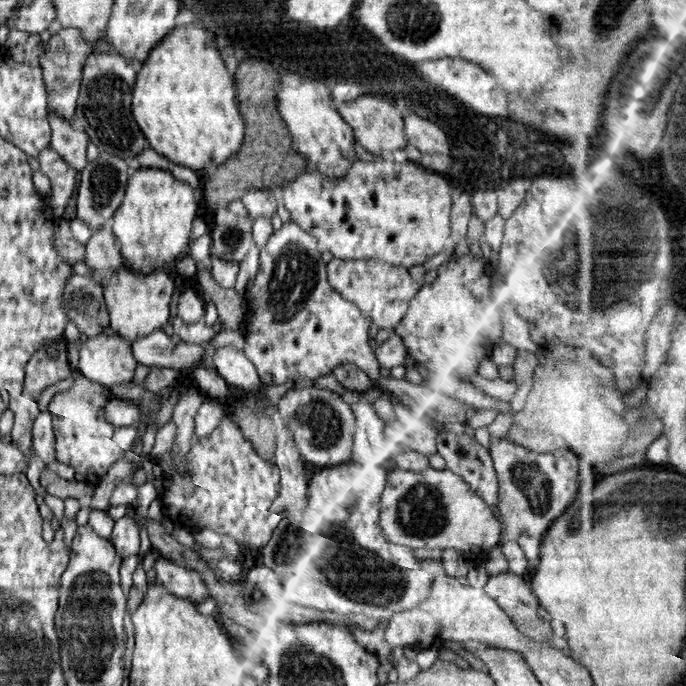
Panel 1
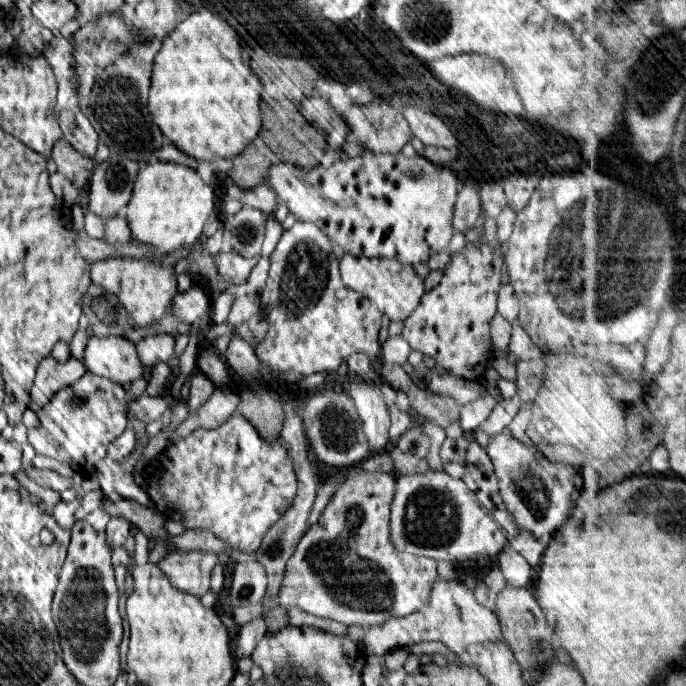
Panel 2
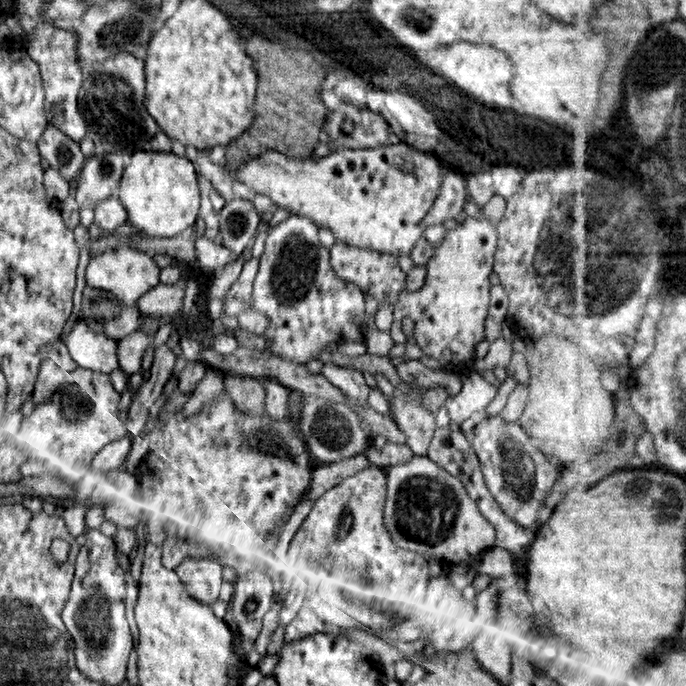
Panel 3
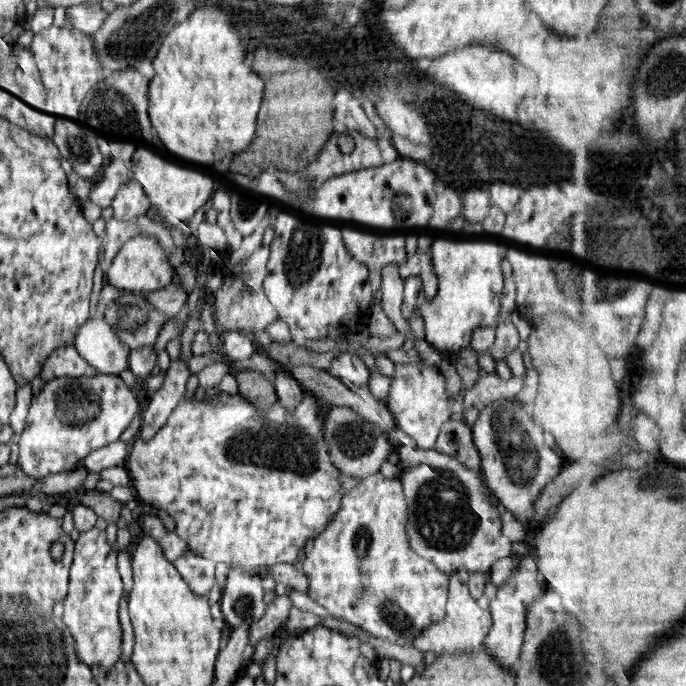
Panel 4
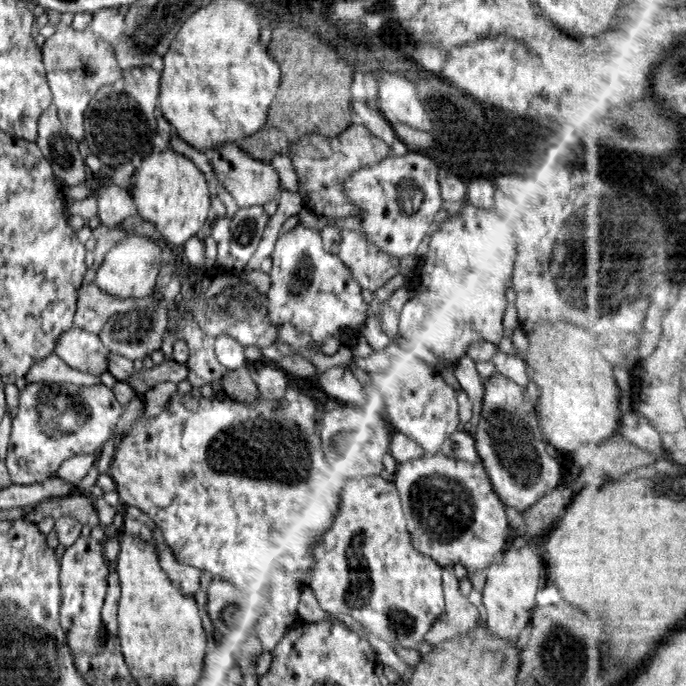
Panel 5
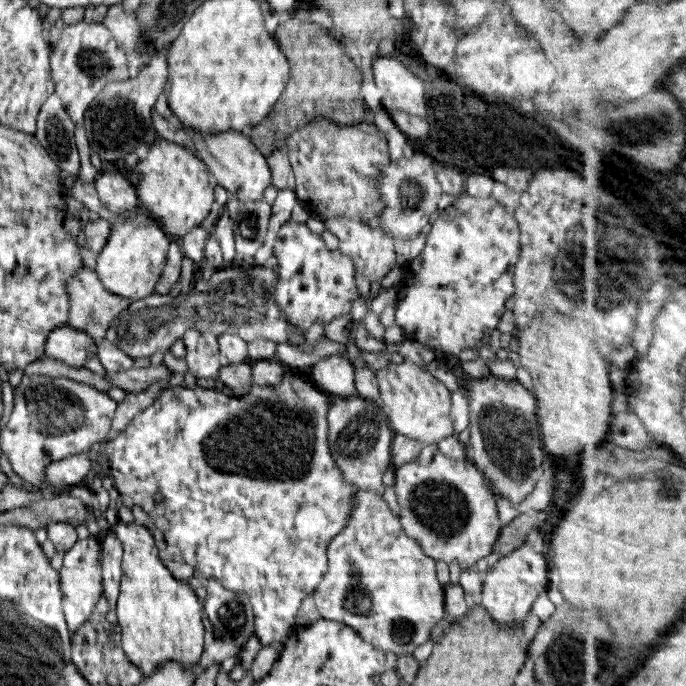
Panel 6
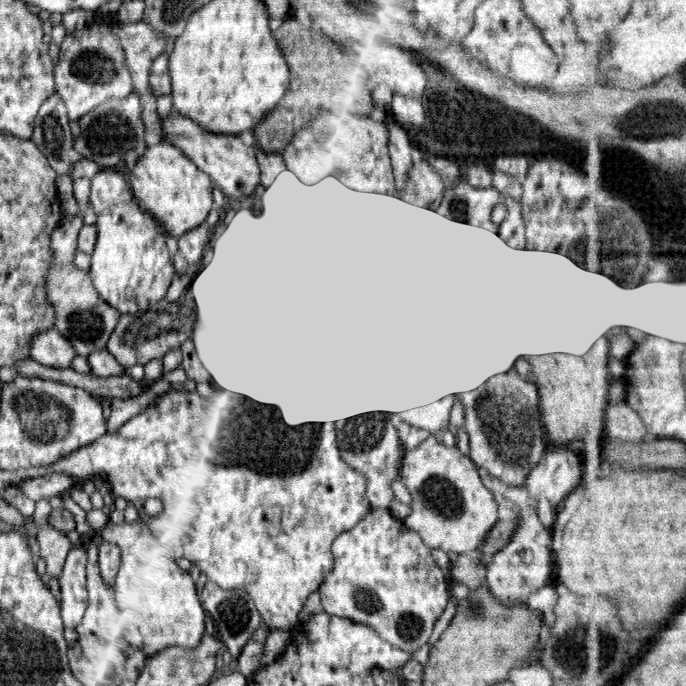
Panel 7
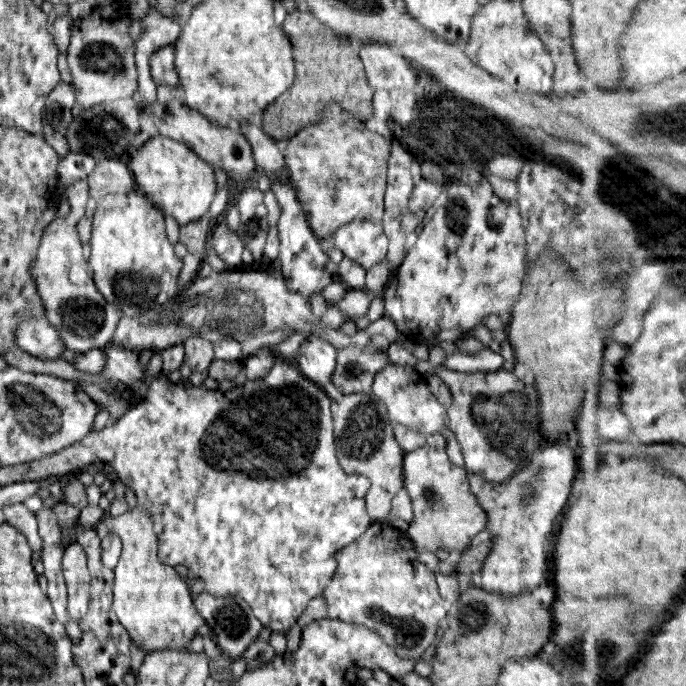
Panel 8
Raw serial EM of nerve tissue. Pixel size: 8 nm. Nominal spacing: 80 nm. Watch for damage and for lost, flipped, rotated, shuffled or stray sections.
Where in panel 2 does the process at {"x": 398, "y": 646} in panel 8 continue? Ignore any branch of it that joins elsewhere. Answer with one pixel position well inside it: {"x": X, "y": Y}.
{"x": 346, "y": 568}

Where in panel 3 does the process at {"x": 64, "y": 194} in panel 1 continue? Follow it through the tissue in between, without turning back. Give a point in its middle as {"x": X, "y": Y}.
{"x": 65, "y": 155}

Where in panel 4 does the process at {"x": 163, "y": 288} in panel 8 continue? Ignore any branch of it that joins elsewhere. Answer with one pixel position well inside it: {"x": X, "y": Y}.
{"x": 141, "y": 266}

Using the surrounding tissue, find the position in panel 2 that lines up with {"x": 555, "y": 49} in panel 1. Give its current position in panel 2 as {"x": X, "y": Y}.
{"x": 566, "y": 47}

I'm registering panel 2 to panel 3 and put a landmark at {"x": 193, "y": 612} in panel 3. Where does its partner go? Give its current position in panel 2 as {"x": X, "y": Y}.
{"x": 183, "y": 605}

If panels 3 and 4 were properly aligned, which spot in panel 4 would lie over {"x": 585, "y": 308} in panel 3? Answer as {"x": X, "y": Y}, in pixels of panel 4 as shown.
{"x": 594, "y": 294}

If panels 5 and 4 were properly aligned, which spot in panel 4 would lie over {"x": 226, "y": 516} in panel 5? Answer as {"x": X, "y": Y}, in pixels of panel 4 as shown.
{"x": 235, "y": 512}

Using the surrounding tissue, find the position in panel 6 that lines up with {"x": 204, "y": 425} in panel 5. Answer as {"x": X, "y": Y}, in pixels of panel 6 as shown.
{"x": 206, "y": 421}

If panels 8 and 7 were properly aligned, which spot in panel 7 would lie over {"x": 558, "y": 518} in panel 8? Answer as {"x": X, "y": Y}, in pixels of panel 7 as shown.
{"x": 561, "y": 512}

